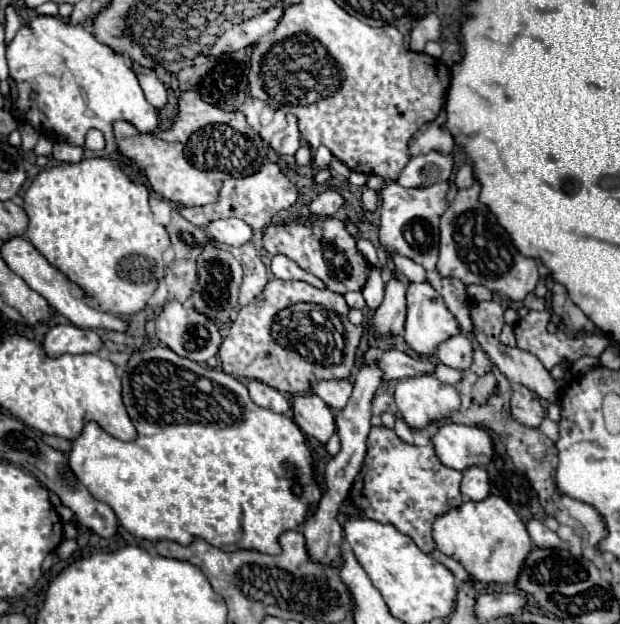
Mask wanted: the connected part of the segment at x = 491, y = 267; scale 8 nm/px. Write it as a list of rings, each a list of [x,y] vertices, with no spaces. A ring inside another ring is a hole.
[[[480,182],[470,188],[458,190],[440,218],[440,258],[438,272],[446,278],[458,278],[464,284],[484,284],[494,294],[506,294],[512,302],[522,302],[528,296],[528,270],[530,292],[538,282],[538,262],[522,256],[512,244],[508,232],[498,224],[496,216],[478,200]]]

